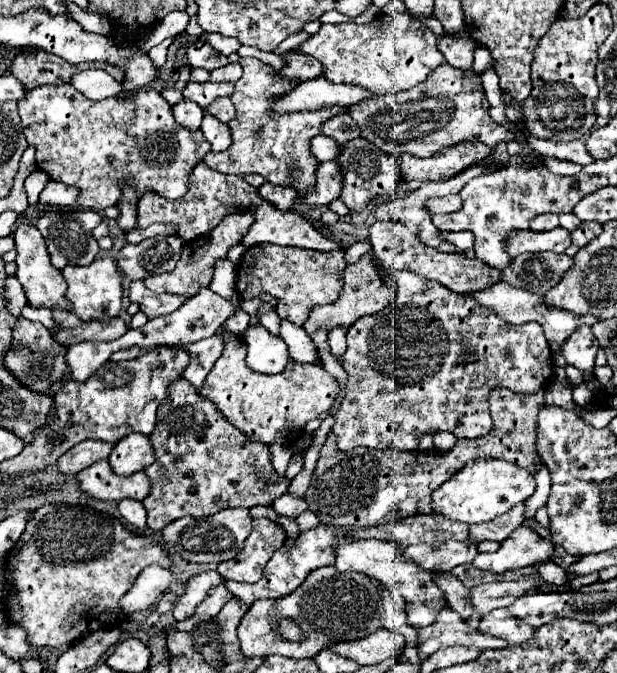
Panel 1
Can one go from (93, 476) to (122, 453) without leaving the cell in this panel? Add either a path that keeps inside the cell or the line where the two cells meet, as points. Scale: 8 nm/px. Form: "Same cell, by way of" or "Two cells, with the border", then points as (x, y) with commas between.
Two cells, with the border (108, 459), (112, 471), (115, 472), (115, 474), (118, 474), (119, 476), (131, 476), (131, 474), (136, 474), (137, 472), (145, 471)

